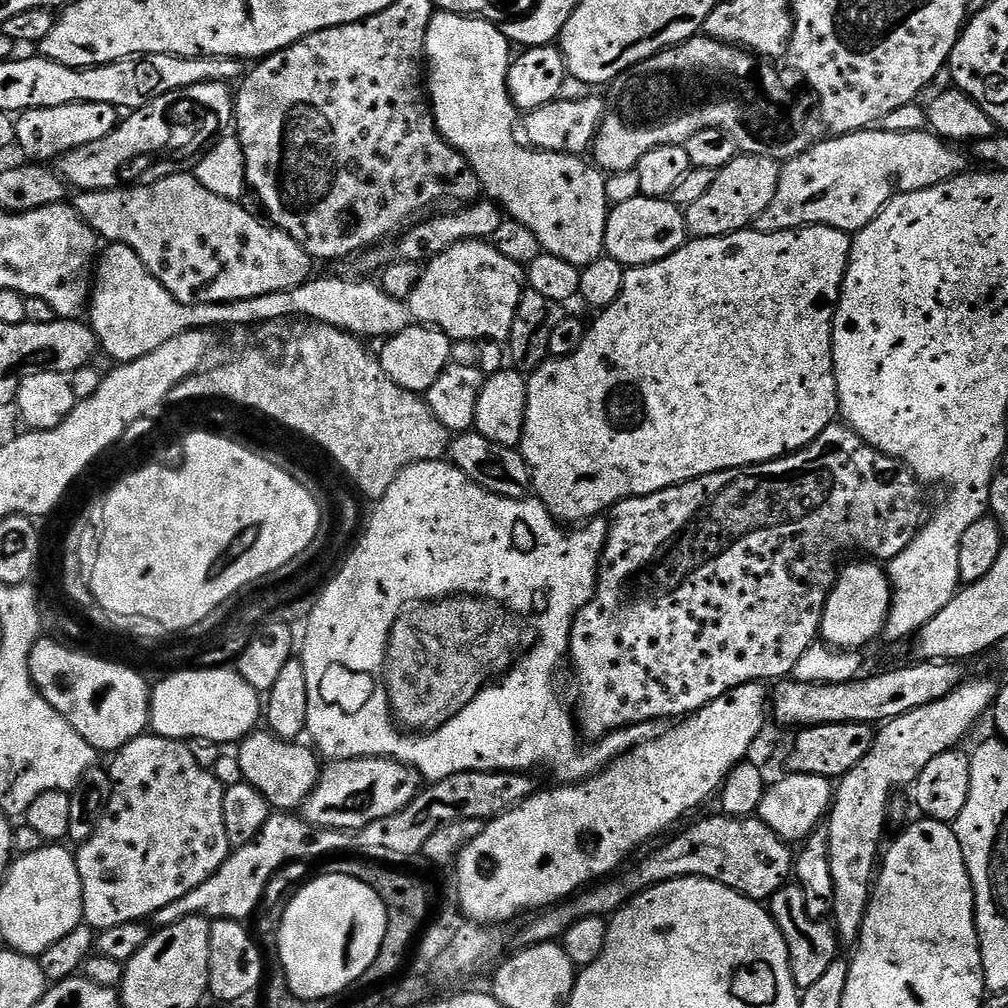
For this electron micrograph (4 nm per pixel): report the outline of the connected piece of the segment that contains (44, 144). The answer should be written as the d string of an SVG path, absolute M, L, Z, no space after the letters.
M74 102L66 106L26 110L15 117L15 147L21 148L29 161L55 162L70 150L78 150L78 146L87 146L90 142L98 142L98 138L106 138L121 119L121 109L106 102Z

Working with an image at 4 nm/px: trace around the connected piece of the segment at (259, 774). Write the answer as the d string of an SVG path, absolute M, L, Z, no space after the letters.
M267 730L251 732L239 741L238 759L244 775L243 783L254 786L262 798L276 810L296 810L311 794L320 777L322 760L307 743L291 740L277 740L274 733Z

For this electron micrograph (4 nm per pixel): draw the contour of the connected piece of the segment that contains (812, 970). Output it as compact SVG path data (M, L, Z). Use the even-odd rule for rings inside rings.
M789 882L780 888L767 901L766 907L772 914L772 920L778 926L782 938L786 942L790 974L796 987L805 990L821 981L822 974L829 969L830 964L838 957L838 932L828 920L815 920L806 910L806 898L802 898L800 885Z

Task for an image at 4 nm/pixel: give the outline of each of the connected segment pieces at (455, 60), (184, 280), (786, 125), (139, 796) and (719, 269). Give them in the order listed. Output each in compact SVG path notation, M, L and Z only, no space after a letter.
M437 11L435 15L433 15L430 26L428 27L428 33L426 34L424 55L426 57L426 92L430 97L432 116L436 119L436 128L440 131L444 141L449 144L450 147L456 149L457 152L462 153L462 155L467 158L469 166L476 171L476 176L480 179L481 189L483 189L495 203L499 204L501 209L503 209L511 219L522 222L526 226L530 226L530 230L534 230L534 234L538 238L538 242L543 251L554 254L558 258L566 258L566 262L577 266L592 264L600 259L601 256L605 255L604 235L606 234L606 222L608 221L610 211L610 203L606 194L605 173L601 171L599 167L589 163L587 159L584 161L584 158L580 156L569 156L567 152L542 152L531 146L525 146L523 143L520 143L521 145L516 144L516 136L518 140L518 109L512 102L512 95L508 93L508 66L510 63L508 48L510 49L510 41L504 37L503 31L501 31L491 19L469 18L461 16L458 12Z
M178 172L161 180L152 180L147 183L140 184L137 188L121 186L105 192L81 192L75 197L77 200L74 201L74 207L77 214L96 231L97 237L104 239L105 236L105 241L130 246L130 250L134 250L134 254L138 254L138 258L142 258L146 270L150 270L150 274L154 274L154 278L158 278L158 282L162 282L162 286L166 286L166 290L170 290L170 294L179 304L221 304L242 298L258 298L262 294L274 294L282 290L296 288L313 275L314 261L312 257L306 254L306 250L302 250L302 246L298 246L298 242L294 242L294 238L290 238L271 223L265 222L263 219L260 221L258 217L251 216L243 208L245 206L243 203L218 198L218 194L210 194L210 190L206 190L206 186L202 186L202 182L198 182L195 175Z
M703 34L694 35L673 48L663 48L612 81L612 93L606 96L604 120L590 149L591 159L608 174L631 172L642 154L650 154L650 150L658 146L684 144L698 134L698 130L711 128L730 134L737 149L750 156L765 156L777 162L787 162L801 156L814 143L812 124L804 120L803 110L796 108L795 94L788 92L783 78L768 64L771 63L767 59Z
M145 734L134 738L125 748L121 748L111 757L112 793L110 802L106 806L106 810L102 814L102 822L98 822L94 834L87 842L79 845L78 851L75 853L78 874L82 878L83 923L87 924L89 928L103 930L110 926L147 921L149 918L155 917L158 910L170 906L170 902L178 902L178 898L182 898L186 894L190 894L190 890L202 886L202 882L206 882L206 878L213 876L226 862L230 849L226 838L226 825L222 818L222 798L225 787L220 783L215 771L211 767L203 768L199 758L188 748L191 747L183 740L171 740L165 736Z
M812 224L809 228L791 228L785 232L745 230L731 232L728 236L692 238L674 254L658 262L629 267L624 273L622 294L618 294L616 301L603 309L597 315L600 317L590 324L582 346L569 356L545 360L527 377L526 422L518 451L524 455L524 461L532 471L535 495L557 521L569 520L572 523L569 525L576 526L603 517L619 500L649 496L706 474L776 460L814 442L814 438L837 419L840 411L832 361L832 323L851 249L852 236L849 233Z

